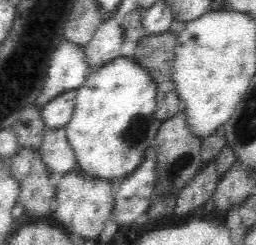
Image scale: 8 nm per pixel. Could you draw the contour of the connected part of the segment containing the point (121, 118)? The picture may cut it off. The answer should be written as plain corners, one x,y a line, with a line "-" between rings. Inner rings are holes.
121,56
111,58
101,67
91,70
83,85
80,85
75,92
74,112
65,126
69,143
75,150
77,167
85,172
85,177
111,180
117,185
139,165
146,149
156,143
156,136
162,123
155,117
157,82
134,57

